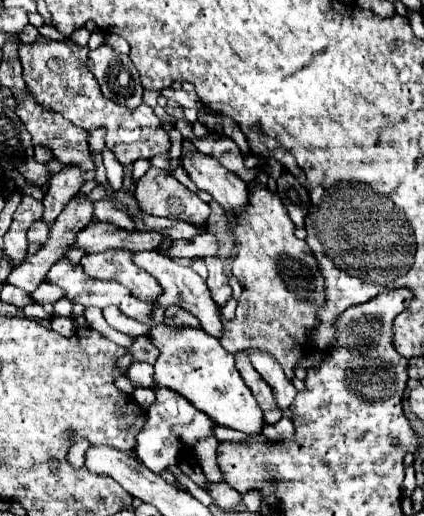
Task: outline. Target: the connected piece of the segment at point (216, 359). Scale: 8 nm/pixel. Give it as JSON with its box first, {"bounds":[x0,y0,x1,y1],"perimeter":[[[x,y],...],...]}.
{"bounds":[149,324,263,434],"perimeter":[[[167,324],[153,326],[149,338],[159,348],[159,360],[155,362],[157,386],[167,386],[179,392],[219,426],[227,426],[243,434],[261,434],[263,412],[239,376],[233,354],[227,352],[217,338],[205,334],[201,328],[173,330]]]}

